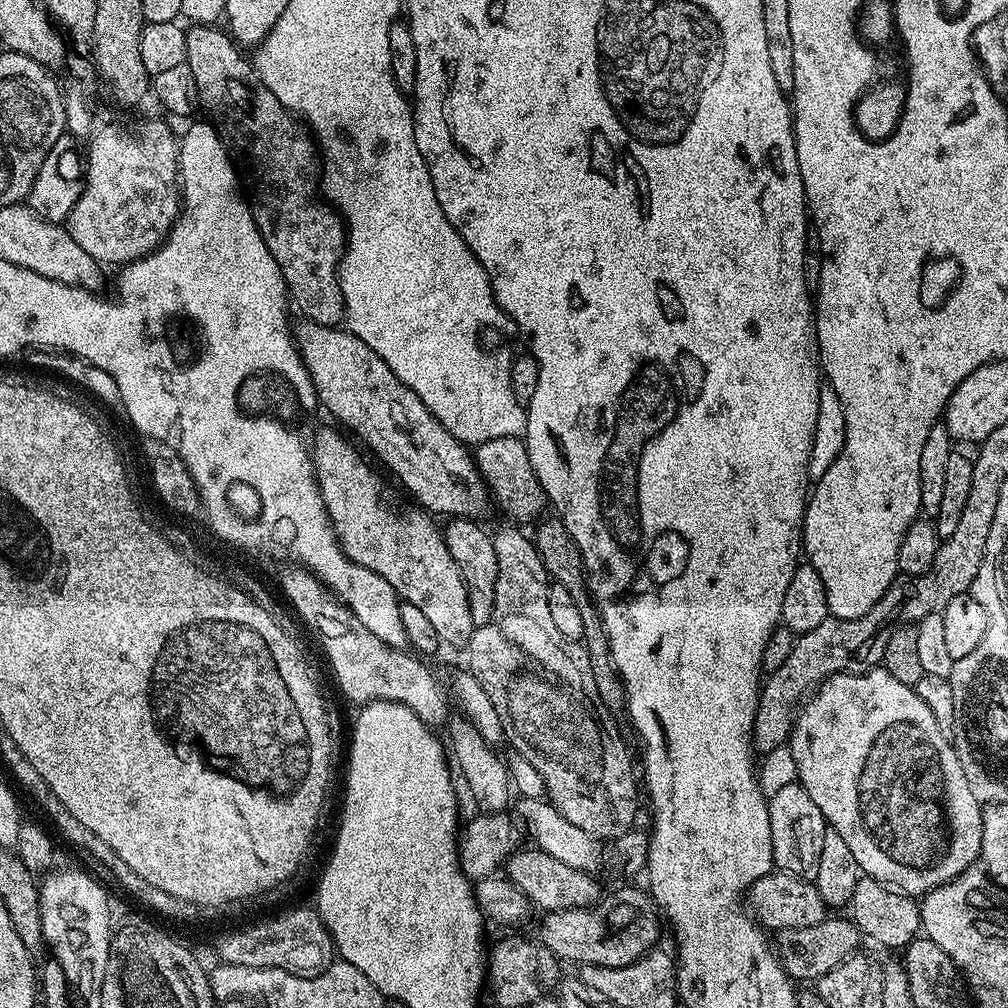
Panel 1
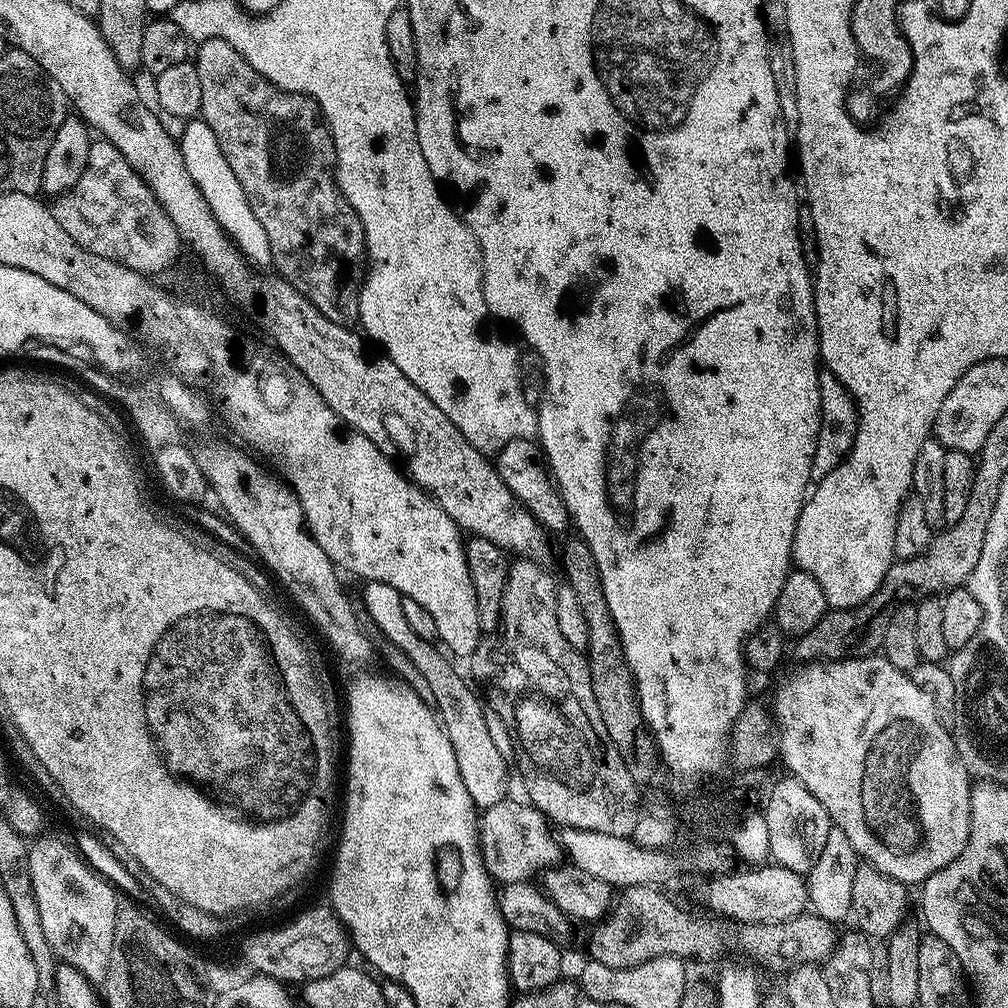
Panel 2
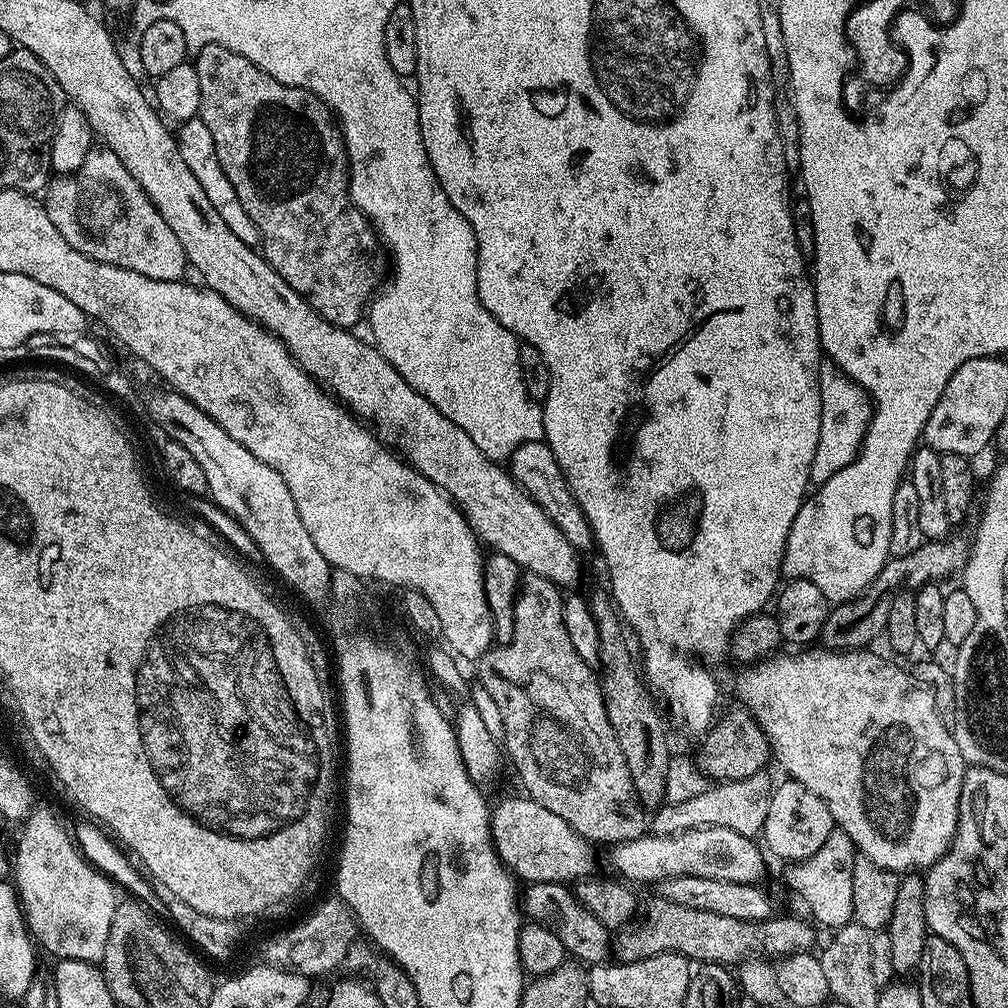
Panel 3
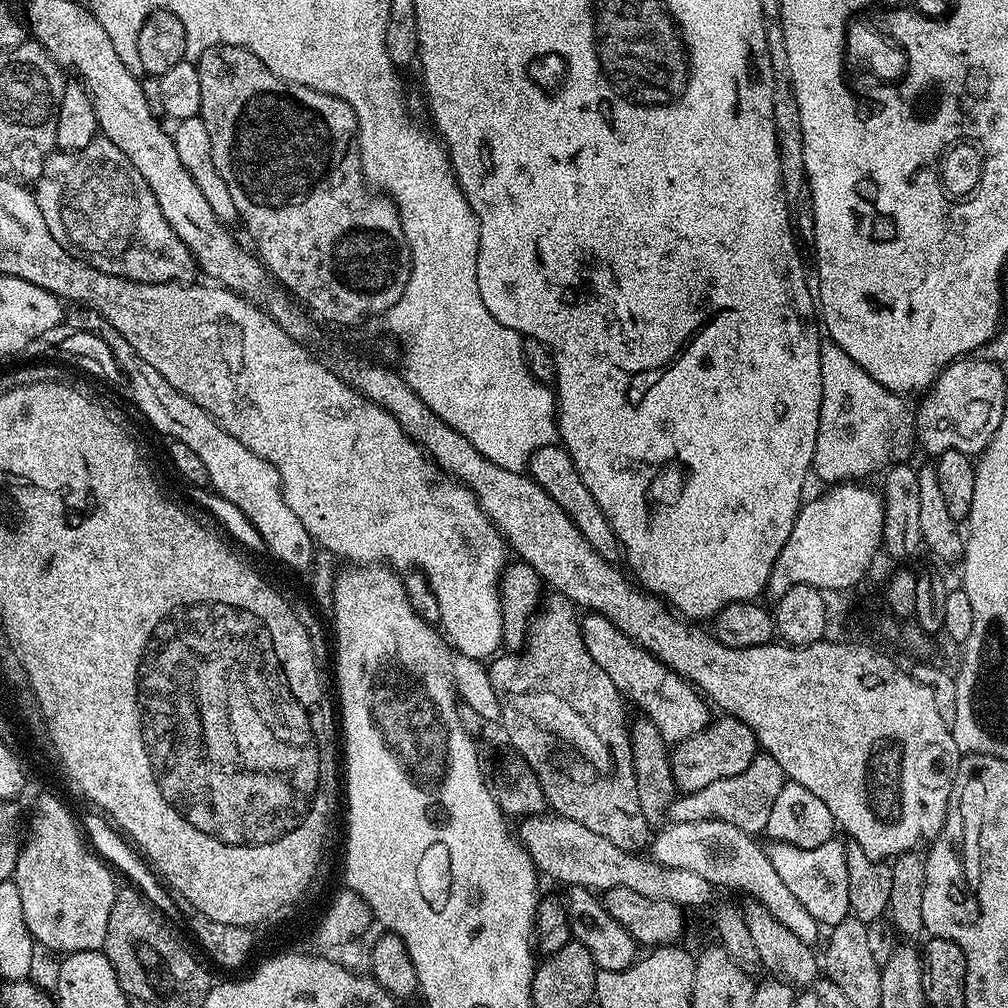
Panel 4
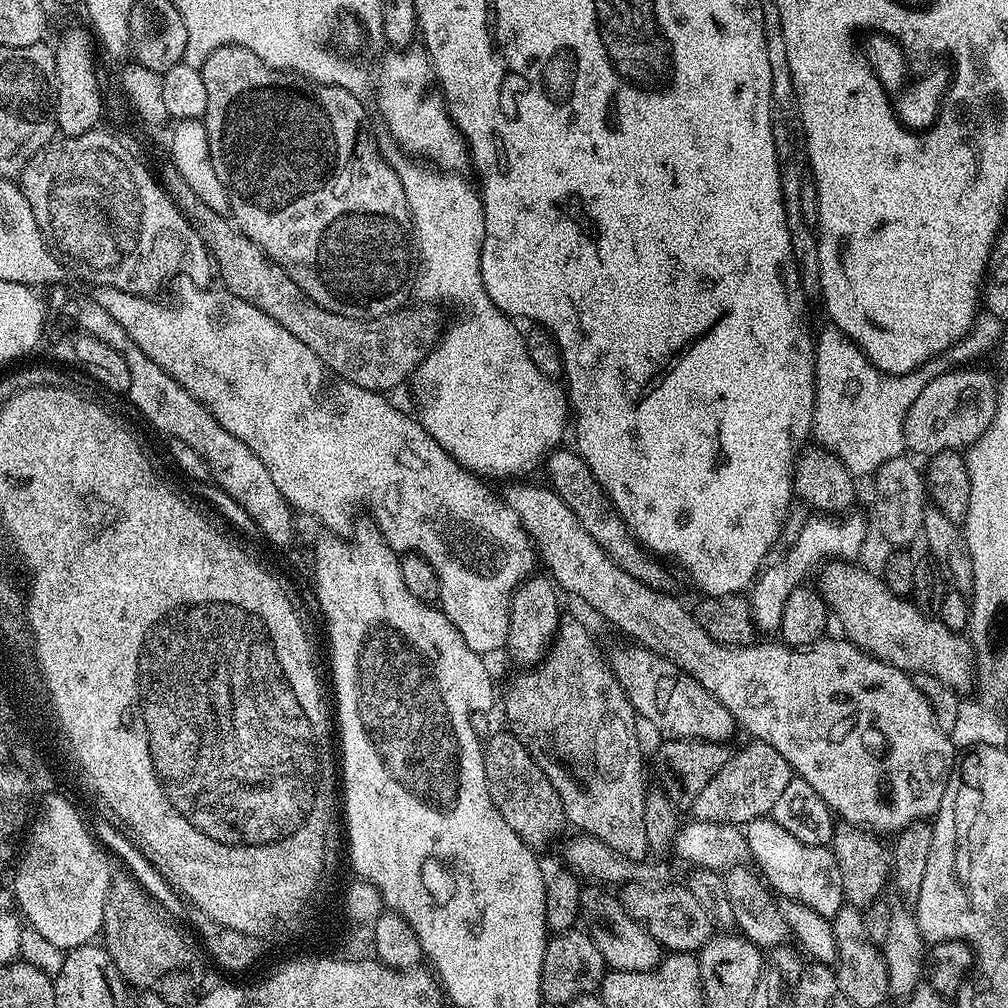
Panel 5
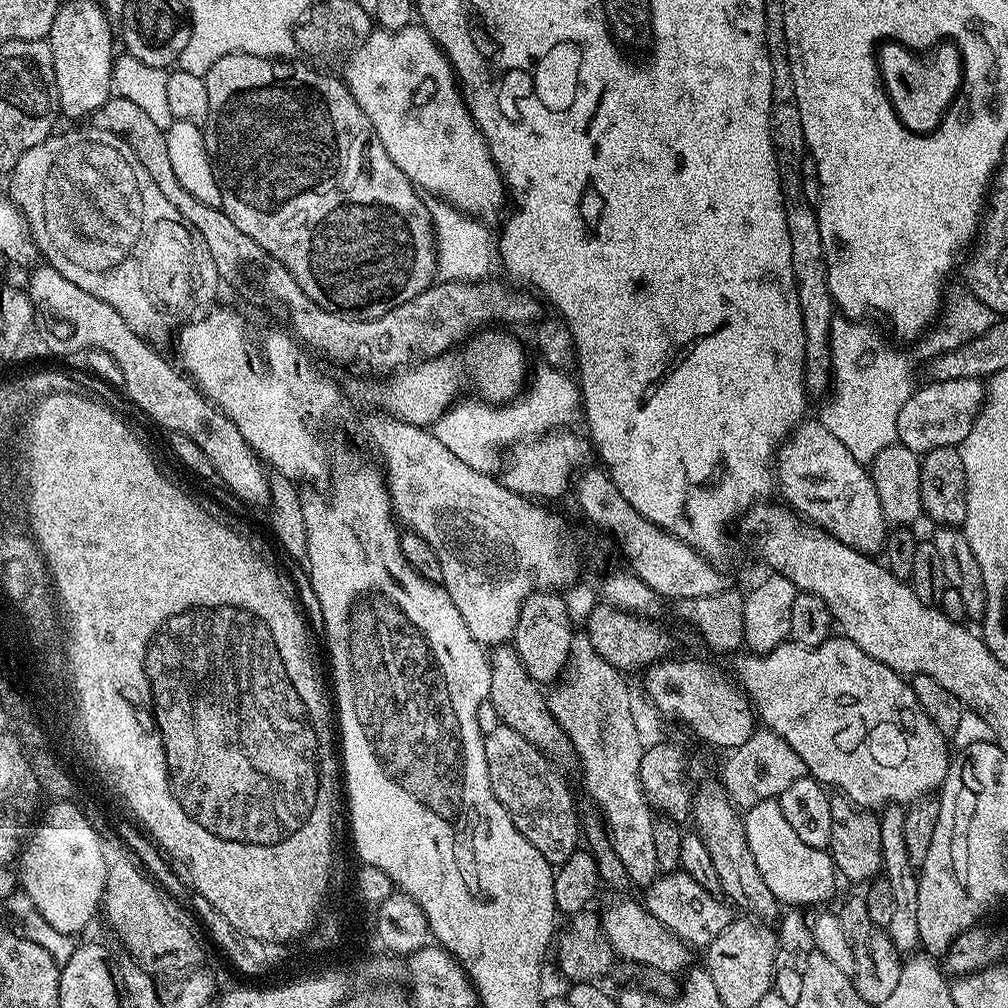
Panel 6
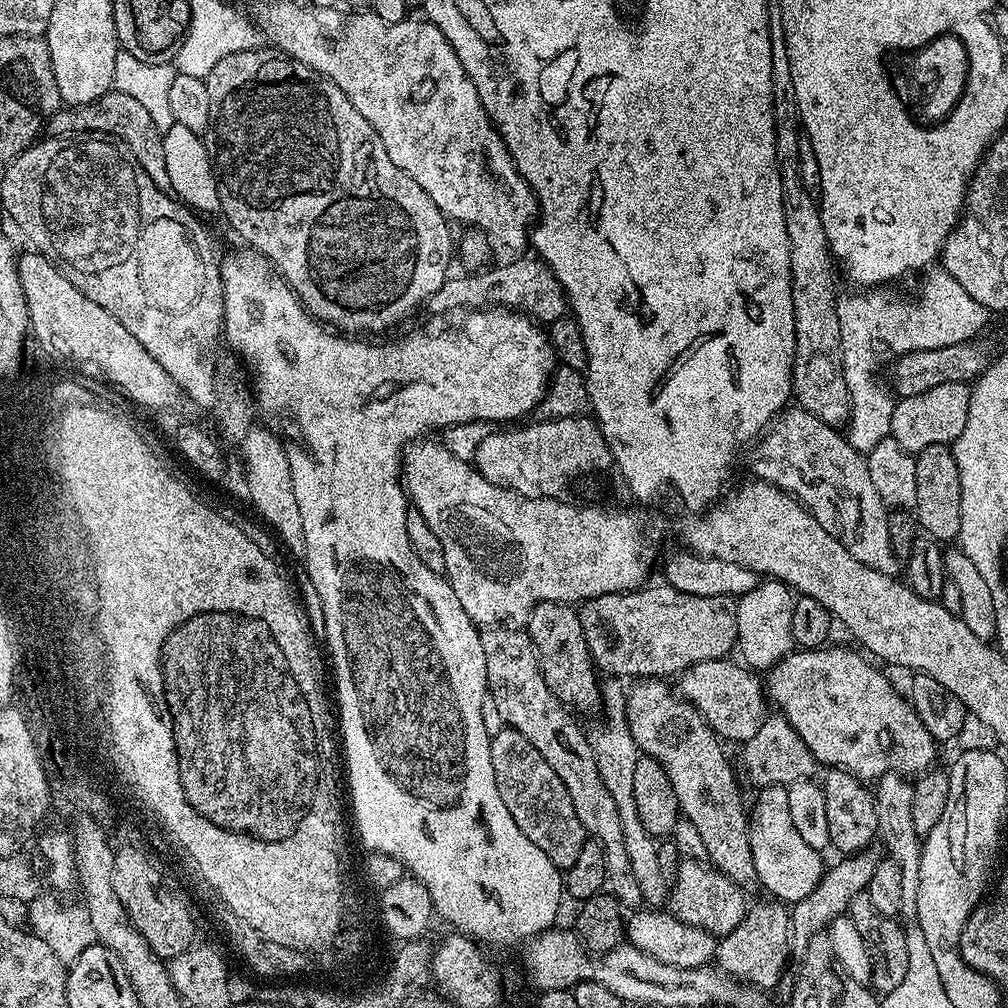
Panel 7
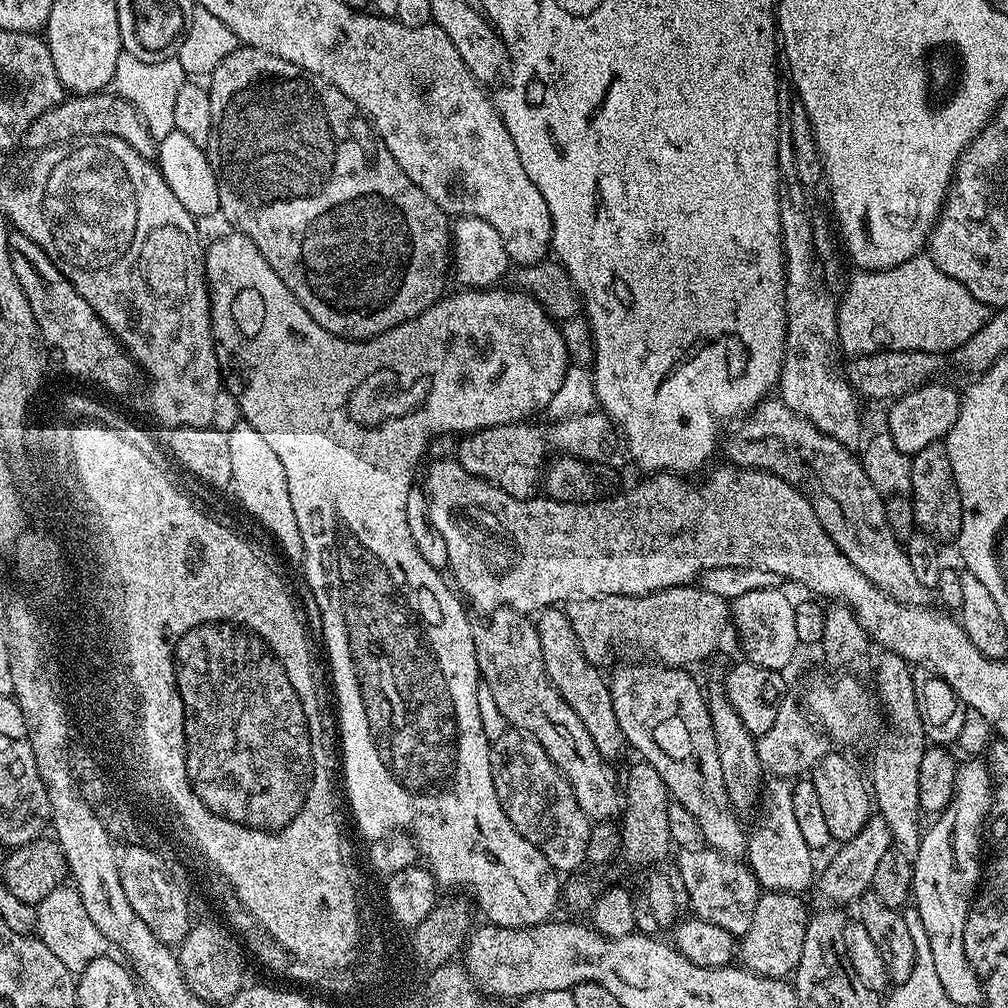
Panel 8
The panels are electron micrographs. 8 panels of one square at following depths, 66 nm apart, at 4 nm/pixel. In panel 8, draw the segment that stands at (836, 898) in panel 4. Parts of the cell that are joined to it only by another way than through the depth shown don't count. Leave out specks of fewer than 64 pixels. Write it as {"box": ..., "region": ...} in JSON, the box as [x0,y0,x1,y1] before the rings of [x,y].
{"box":[746,776,814,894],"region":[[[775,776],[765,779],[762,784],[762,795],[758,801],[758,812],[764,817],[756,824],[756,829],[751,829],[748,838],[748,851],[746,863],[752,869],[761,889],[769,892],[786,892],[789,894],[803,893],[803,888],[810,885],[814,880],[812,874],[812,856],[814,850],[806,846],[806,838],[802,838],[802,830],[798,826],[796,815],[794,815],[794,794],[792,793],[793,781],[786,776]]]}

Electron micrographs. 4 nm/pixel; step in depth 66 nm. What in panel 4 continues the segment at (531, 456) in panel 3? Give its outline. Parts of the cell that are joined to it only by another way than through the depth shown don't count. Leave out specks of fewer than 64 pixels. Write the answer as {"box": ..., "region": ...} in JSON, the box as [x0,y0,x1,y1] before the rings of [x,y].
{"box":[526,442,618,561],"region":[[[556,442],[542,446],[529,458],[526,472],[534,482],[538,482],[538,486],[542,486],[542,490],[546,490],[546,494],[550,494],[550,498],[554,498],[554,502],[558,502],[558,506],[562,506],[562,510],[576,523],[578,530],[582,530],[586,542],[590,542],[590,546],[594,546],[600,556],[611,561],[617,559],[618,545],[614,530],[602,514],[598,502],[594,502],[594,494],[586,490],[586,482],[582,482],[570,454],[564,447]]]}

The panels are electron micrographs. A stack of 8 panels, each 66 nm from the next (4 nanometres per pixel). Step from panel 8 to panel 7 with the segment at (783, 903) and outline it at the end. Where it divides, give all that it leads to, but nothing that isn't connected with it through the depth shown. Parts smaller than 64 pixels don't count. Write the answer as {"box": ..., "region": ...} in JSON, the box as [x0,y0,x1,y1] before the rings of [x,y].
{"box":[715,902,790,990],"region":[[[780,902],[768,903],[772,904],[753,903],[737,928],[724,934],[716,945],[715,963],[719,971],[737,982],[761,990],[769,990],[768,988],[779,982],[780,975],[784,972],[784,963],[788,960],[788,954],[790,955],[789,909]]]}

